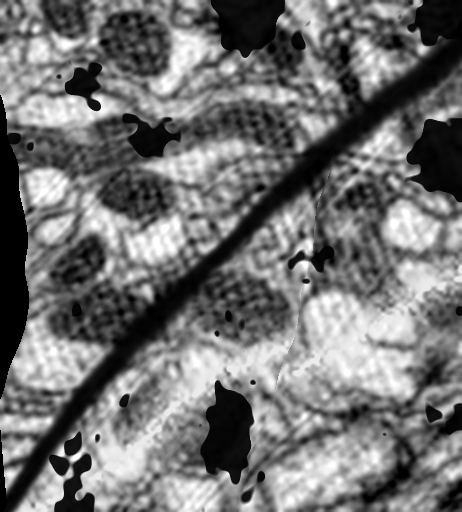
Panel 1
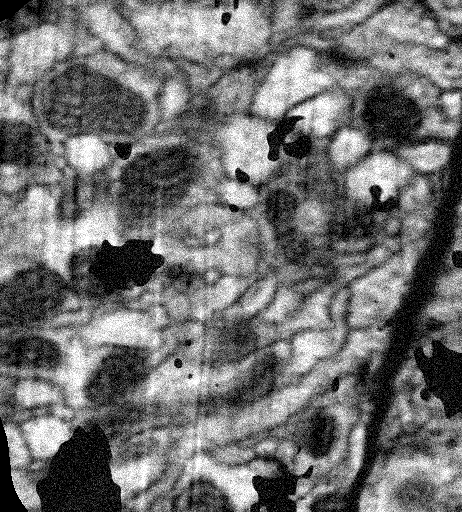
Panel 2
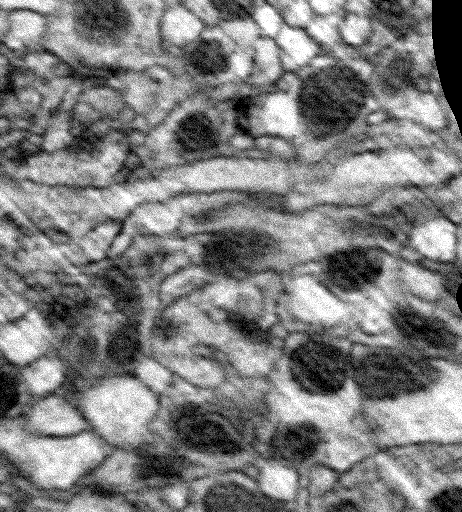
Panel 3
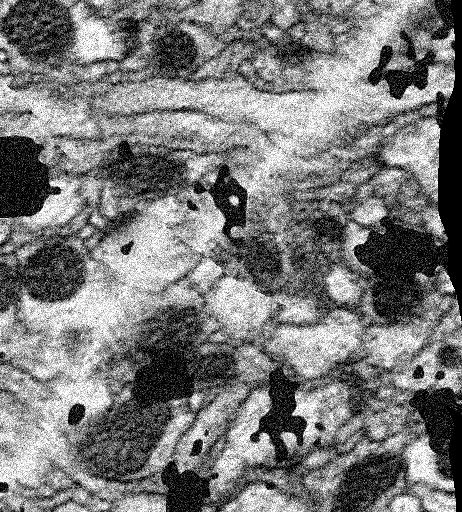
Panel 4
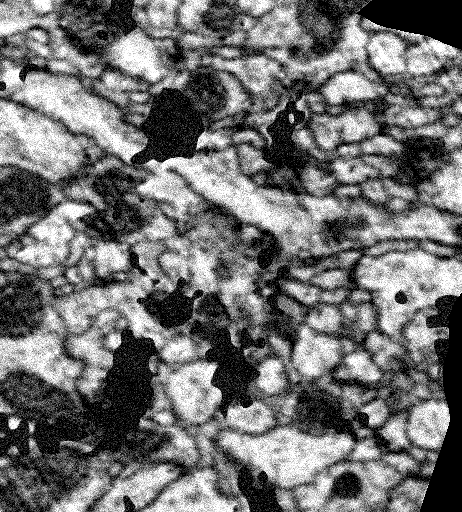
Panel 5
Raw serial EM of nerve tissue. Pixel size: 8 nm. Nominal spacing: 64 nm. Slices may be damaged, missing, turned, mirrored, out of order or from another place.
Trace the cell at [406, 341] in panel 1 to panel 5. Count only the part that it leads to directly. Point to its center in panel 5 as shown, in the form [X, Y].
[254, 418]

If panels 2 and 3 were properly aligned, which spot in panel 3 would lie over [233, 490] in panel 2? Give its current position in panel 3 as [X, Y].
[289, 116]

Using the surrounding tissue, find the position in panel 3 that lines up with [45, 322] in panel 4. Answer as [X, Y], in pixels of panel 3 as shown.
[332, 415]

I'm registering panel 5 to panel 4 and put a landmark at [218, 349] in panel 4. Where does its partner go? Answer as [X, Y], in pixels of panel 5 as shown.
[155, 430]

